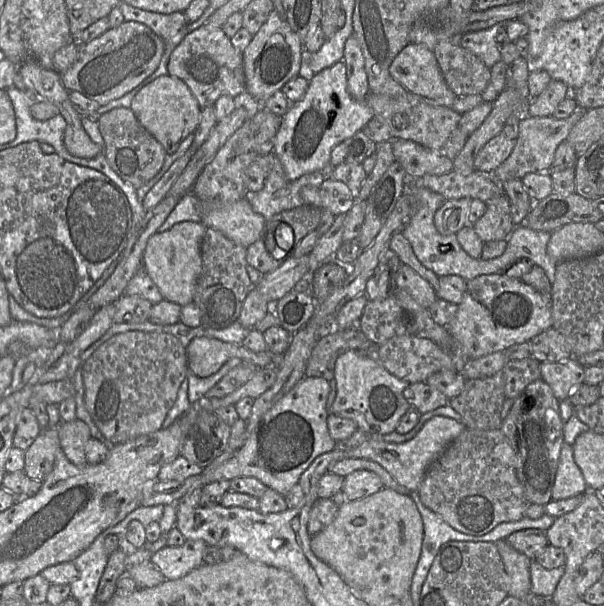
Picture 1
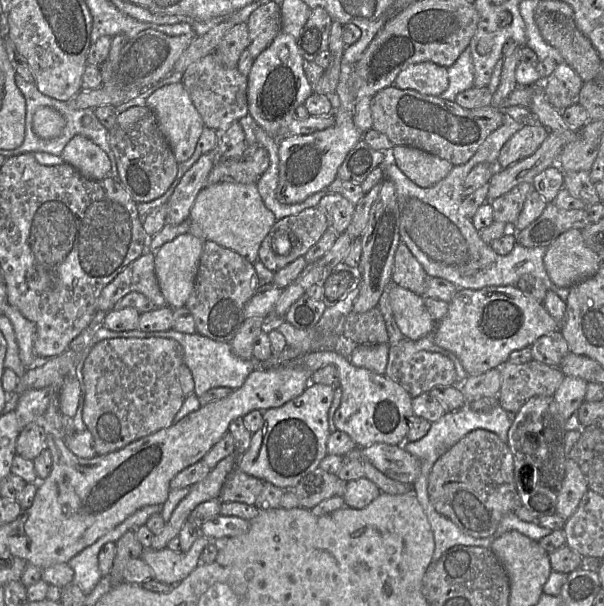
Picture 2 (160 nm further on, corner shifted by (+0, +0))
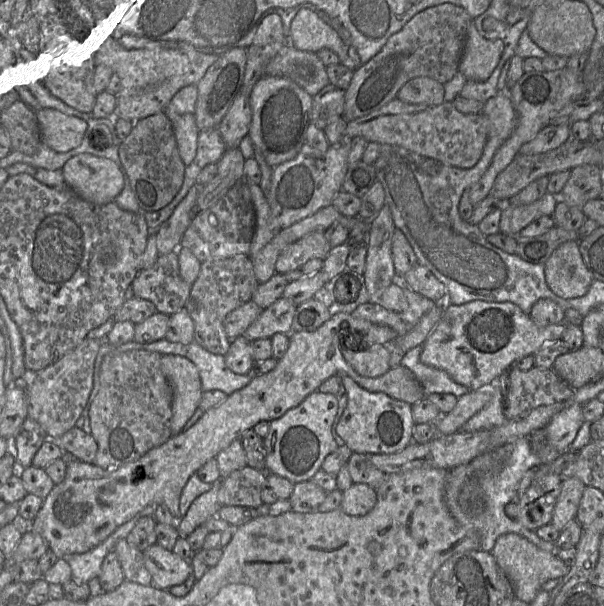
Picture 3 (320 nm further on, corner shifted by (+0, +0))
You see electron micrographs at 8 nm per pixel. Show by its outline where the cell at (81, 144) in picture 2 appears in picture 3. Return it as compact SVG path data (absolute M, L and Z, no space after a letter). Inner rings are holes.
M81 153L71 157L62 168L64 182L87 202L103 205L115 200L124 187L124 176L110 159Z

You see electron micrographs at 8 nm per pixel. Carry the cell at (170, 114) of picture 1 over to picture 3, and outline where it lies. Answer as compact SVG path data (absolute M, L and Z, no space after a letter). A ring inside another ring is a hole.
M169 106L165 113L172 123L180 157L185 166L188 166L197 154L200 134L195 115L192 113L177 114L170 112Z

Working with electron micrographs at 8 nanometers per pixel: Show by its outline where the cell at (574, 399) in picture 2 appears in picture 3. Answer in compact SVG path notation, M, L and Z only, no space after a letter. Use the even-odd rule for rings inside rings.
M575 402L567 403L546 426L547 441L557 451L565 453L570 450L584 422L582 406Z

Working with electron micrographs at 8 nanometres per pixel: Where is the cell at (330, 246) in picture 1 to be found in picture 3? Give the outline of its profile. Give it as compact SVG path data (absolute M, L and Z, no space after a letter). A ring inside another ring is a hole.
M281 297L268 308L246 329L243 336L253 342L282 333L290 335L297 305L290 299Z

